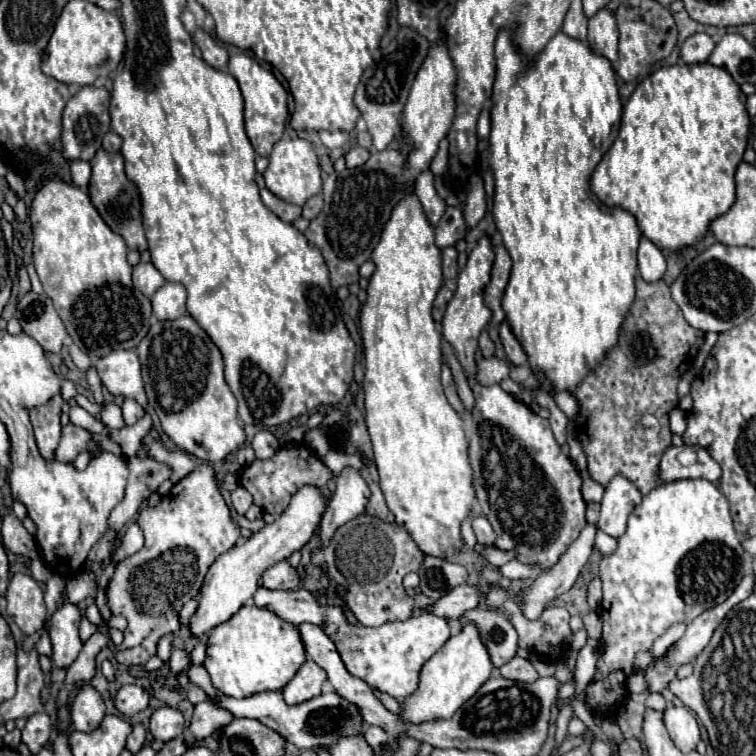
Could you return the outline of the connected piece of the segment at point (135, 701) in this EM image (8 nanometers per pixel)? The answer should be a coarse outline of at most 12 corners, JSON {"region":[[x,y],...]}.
{"region":[[138,684],[122,686],[116,708],[126,716],[146,710],[150,692]]}

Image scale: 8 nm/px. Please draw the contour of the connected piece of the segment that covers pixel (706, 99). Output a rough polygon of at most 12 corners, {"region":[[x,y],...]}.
{"region":[[710,62],[624,104],[592,192],[658,248],[734,204],[746,96]]}

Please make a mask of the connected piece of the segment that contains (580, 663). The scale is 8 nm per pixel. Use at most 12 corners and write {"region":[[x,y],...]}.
{"region":[[588,638],[579,651],[574,697],[585,700],[584,689],[595,673],[599,642]]}

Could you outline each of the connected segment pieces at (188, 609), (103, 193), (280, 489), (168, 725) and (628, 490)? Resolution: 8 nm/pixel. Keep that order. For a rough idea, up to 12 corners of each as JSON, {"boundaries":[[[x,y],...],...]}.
{"boundaries":[[[198,599],[188,601],[179,612],[181,625],[187,625],[198,607]],[[122,154],[90,160],[92,204],[130,250],[148,248]],[[310,448],[254,460],[240,484],[264,512],[282,514],[304,484],[332,472]],[[158,708],[150,718],[150,732],[160,742],[178,738],[182,712]],[[616,476],[602,498],[598,528],[612,538],[626,532],[642,494]]]}

